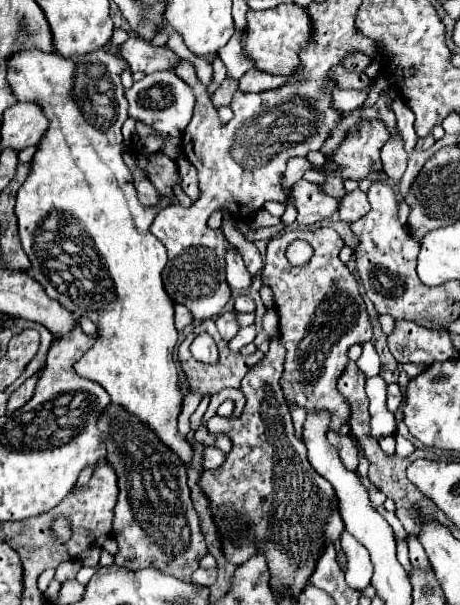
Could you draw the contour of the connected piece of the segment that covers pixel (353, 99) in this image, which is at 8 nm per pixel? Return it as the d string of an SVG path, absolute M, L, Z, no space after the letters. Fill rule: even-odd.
M372 79L371 85L367 89L351 89L351 91L347 91L347 89L333 89L331 91L331 107L337 109L337 111L341 111L341 113L349 113L349 111L357 109L359 105L365 103L370 88L374 84L375 79Z

